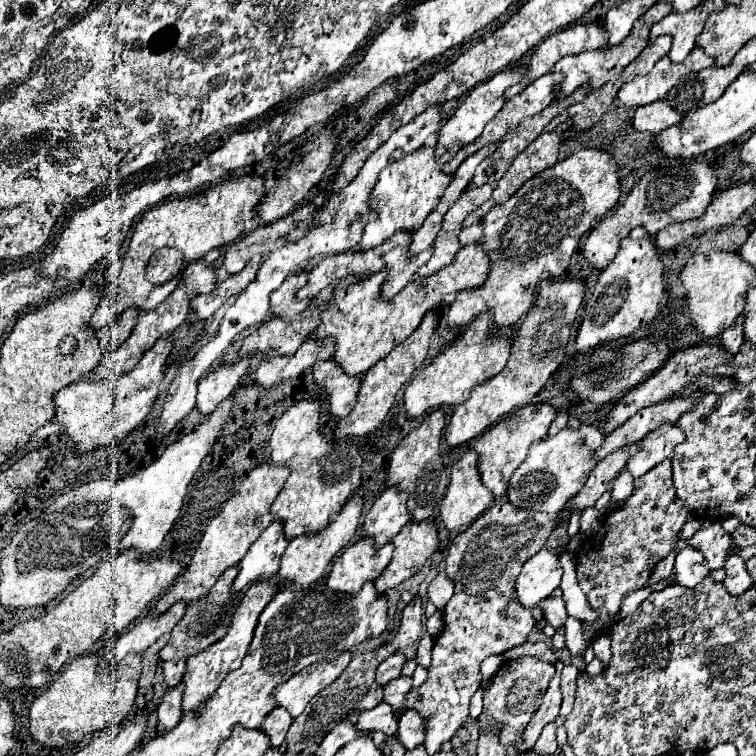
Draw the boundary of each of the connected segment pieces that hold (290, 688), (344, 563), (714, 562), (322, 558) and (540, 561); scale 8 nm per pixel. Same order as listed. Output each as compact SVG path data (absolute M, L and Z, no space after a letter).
M341 652L335 660L321 660L305 670L293 674L281 688L275 690L277 704L287 708L293 718L297 718L307 702L317 696L323 688L327 688L341 672L349 666L351 662L351 652Z
M361 538L347 546L333 562L327 586L335 592L357 594L365 580L375 580L391 562L393 544L385 544L379 550L373 548L373 540Z
M703 520L701 528L693 534L693 538L689 538L689 546L703 552L705 562L709 562L709 570L719 570L723 568L733 542L731 536L721 528L721 522Z
M357 492L355 496L349 498L349 502L341 508L341 512L337 512L337 516L333 516L333 520L329 520L329 528L325 528L325 532L317 532L313 536L297 536L289 542L283 558L281 558L281 568L279 568L279 576L297 584L297 586L307 586L311 582L317 582L321 576L325 576L329 562L333 560L333 556L345 548L351 538L355 536L359 524L361 524L361 512L363 512L363 492Z
M541 548L531 560L523 564L517 578L517 596L525 608L535 608L541 600L553 594L561 582L559 552L555 548Z

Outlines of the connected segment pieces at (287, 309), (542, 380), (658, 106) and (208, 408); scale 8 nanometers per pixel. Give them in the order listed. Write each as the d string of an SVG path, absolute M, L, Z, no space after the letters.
M295 270L285 278L285 282L271 294L271 316L291 318L307 310L307 306L311 304L311 298L305 298L305 300L295 298L297 290L305 286L307 276L309 276L309 270Z
M577 276L569 280L545 278L539 284L537 298L531 310L527 312L525 320L521 322L517 336L513 338L511 354L503 372L497 374L497 378L481 382L477 388L473 388L469 400L455 408L451 422L445 430L445 440L449 446L459 446L463 442L481 436L499 418L509 414L513 408L521 408L529 404L539 394L539 390L547 384L547 380L555 374L555 370L563 362L565 348L571 336L571 324L575 324L579 316L585 292L587 292L587 284Z
M659 100L659 102L651 102L651 104L637 108L635 118L633 118L633 128L637 128L639 132L647 130L647 132L657 134L665 128L681 124L683 118L685 118L685 114L673 110L667 100Z
M241 358L233 364L221 364L207 376L199 380L199 394L197 394L197 408L209 416L231 392L237 388L249 372L251 358Z

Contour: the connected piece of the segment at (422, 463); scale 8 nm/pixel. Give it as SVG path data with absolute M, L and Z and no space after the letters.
M443 410L431 412L415 430L411 430L399 442L399 446L395 448L391 462L389 462L387 484L395 486L399 492L409 494L407 506L409 506L415 522L431 518L433 510L443 500L443 494L445 494L447 484L449 484L449 476L445 472L445 466L441 460L441 450L439 450L443 428L445 428L445 412Z

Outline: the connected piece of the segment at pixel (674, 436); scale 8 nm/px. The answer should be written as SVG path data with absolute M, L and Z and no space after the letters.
M661 424L659 428L655 428L643 438L639 452L629 456L625 470L629 470L633 478L643 476L665 458L671 458L673 448L681 444L681 440L685 440L685 434L677 426Z

